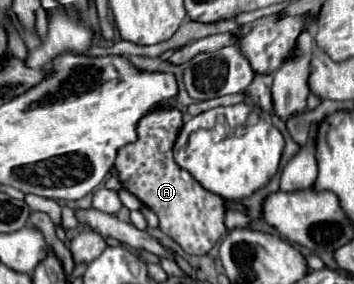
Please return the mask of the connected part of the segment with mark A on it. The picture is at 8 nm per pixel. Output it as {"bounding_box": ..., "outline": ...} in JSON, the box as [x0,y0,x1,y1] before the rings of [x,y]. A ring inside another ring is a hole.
{"bounding_box":[115,104,227,256],"outline":[[[173,104],[147,112],[147,116],[143,116],[143,120],[137,124],[137,140],[119,148],[115,168],[119,172],[117,176],[121,186],[157,214],[161,232],[173,238],[187,254],[203,256],[227,230],[223,224],[225,200],[205,190],[187,170],[175,164],[173,144],[181,126],[183,114]]]}

